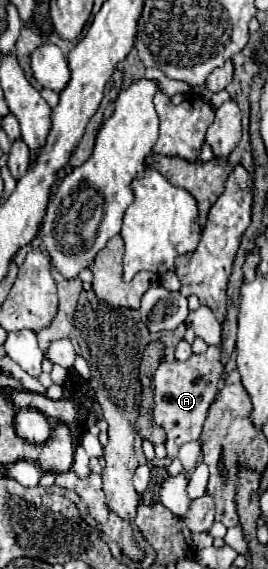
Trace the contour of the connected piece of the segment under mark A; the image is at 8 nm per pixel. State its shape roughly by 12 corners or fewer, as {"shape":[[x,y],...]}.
{"shape":[[221,348],[161,362],[153,420],[167,458],[201,436],[225,380]]}

